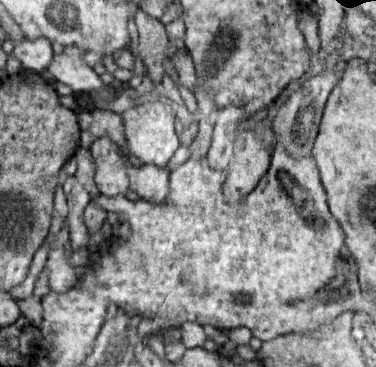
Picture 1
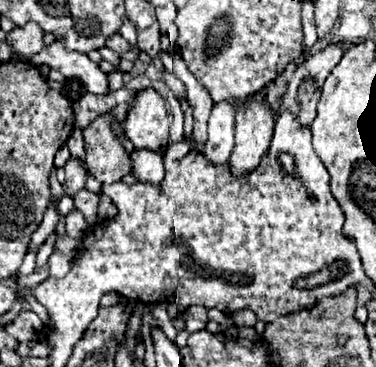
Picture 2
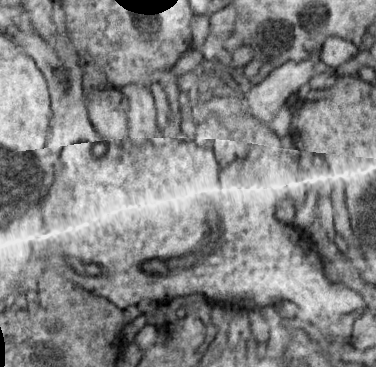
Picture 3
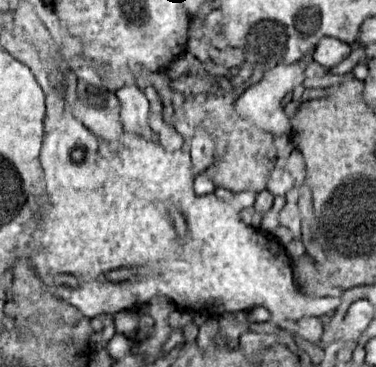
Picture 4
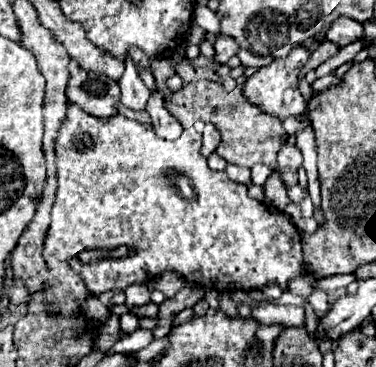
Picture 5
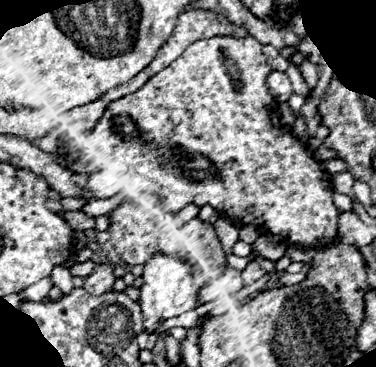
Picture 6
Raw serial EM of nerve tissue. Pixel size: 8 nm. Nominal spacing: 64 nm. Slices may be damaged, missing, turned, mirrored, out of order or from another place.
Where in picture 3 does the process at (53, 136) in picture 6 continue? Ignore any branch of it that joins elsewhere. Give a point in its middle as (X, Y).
(106, 108)

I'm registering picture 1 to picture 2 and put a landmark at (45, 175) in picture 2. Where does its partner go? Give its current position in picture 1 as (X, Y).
(52, 190)

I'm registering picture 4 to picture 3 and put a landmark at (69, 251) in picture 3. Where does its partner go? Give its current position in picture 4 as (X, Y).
(38, 262)

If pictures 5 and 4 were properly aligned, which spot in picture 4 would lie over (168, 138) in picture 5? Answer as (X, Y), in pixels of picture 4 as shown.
(169, 150)

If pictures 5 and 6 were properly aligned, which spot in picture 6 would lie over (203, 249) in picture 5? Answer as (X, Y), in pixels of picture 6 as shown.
(274, 160)

